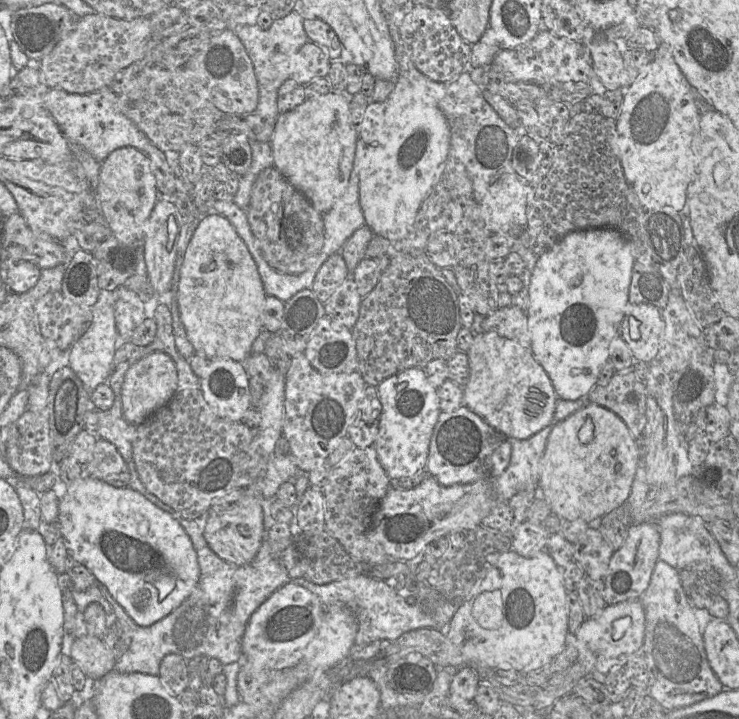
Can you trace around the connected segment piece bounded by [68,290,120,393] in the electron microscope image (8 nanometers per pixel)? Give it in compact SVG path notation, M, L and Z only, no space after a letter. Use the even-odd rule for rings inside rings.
M101 290L99 299L93 307L93 317L88 330L73 345L69 353L68 366L82 381L85 389L91 393L99 385L106 383L113 371L114 355L119 347L120 339L115 323L115 303L117 300L117 290Z

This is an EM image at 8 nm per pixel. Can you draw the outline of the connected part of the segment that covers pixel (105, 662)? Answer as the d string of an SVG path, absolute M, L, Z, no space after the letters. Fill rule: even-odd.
M83 635L73 641L70 658L93 681L113 671L116 663L114 653L104 641L91 635Z

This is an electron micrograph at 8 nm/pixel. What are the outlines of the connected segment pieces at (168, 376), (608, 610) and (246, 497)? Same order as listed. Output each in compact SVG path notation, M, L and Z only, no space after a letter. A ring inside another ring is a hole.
M153 352L143 357L128 369L122 385L122 409L125 420L138 427L173 398L177 386L177 368L169 355Z
M639 599L606 605L598 615L586 618L575 633L578 662L591 674L607 675L639 654L644 643L645 611Z
M257 482L245 488L242 500L233 509L222 513L208 512L202 521L202 528L207 544L218 557L234 566L250 563L266 537Z

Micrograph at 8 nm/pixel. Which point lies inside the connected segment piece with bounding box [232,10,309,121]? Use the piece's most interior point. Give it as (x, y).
(272, 51)

